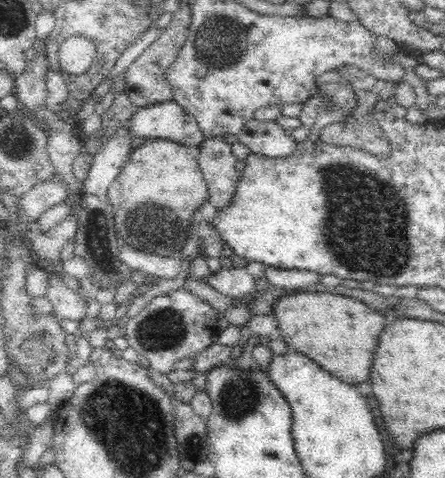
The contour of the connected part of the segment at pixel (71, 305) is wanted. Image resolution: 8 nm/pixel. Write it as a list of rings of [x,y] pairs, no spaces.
[[[55,272],[48,274],[48,288],[45,296],[53,304],[52,314],[57,318],[80,321],[86,317],[86,301],[78,292],[69,289],[63,277],[58,277]]]

